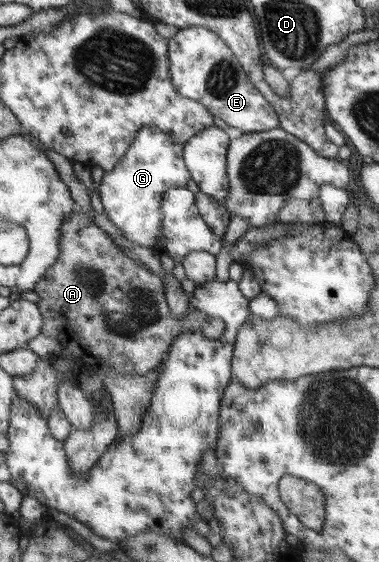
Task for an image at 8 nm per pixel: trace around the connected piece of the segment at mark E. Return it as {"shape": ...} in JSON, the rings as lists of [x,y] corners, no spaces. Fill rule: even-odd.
{"shape":[[[201,26],[178,29],[168,40],[168,45],[171,83],[184,98],[200,102],[208,112],[224,120],[228,127],[242,133],[268,132],[280,126],[279,114],[252,85],[239,57],[217,33]]]}

